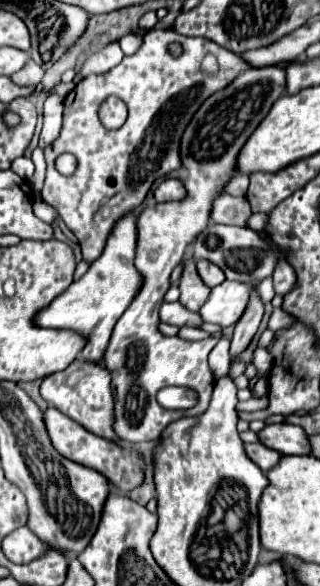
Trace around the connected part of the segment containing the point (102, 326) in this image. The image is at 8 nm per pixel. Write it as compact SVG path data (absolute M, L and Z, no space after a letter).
M128 213L122 217L108 237L104 253L92 263L88 273L74 281L62 295L58 295L44 311L38 313L38 327L54 327L54 329L74 329L82 333L88 329L88 343L84 347L84 359L90 363L102 363L102 355L108 347L110 329L120 319L120 315L128 309L132 299L138 295L142 287L142 275L134 267L134 247L136 247L136 215Z

